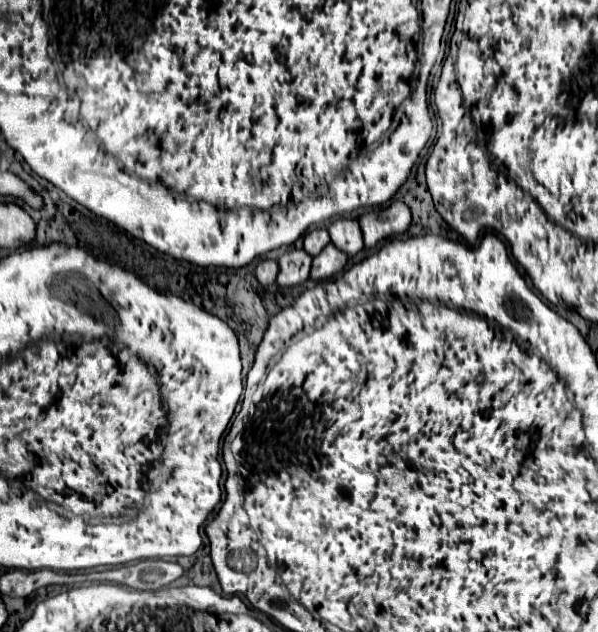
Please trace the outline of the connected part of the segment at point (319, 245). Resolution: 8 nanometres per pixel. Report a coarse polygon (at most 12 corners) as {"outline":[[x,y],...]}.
{"outline":[[327,229],[305,235],[303,249],[311,257],[329,243]]}

